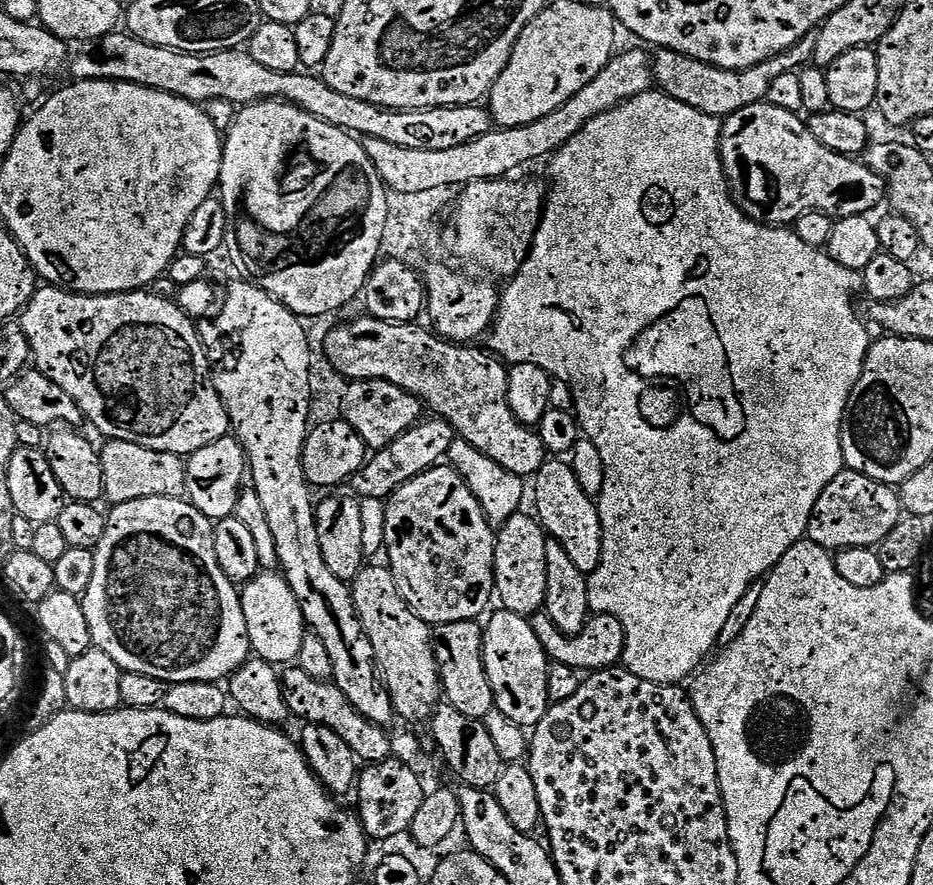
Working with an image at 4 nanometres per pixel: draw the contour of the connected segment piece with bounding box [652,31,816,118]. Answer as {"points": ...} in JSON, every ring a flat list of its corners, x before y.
{"points":[[811,31,785,52,779,52,777,56,772,56,758,66,740,70,715,68,706,62,698,62,686,54,678,54,669,48,662,48,652,56,652,75,655,87,670,98,678,102,686,102,686,106,694,106,694,110,702,110,702,114,727,118,746,106,761,103,767,97,771,83,779,75,805,67,812,60,815,45,816,32]]}

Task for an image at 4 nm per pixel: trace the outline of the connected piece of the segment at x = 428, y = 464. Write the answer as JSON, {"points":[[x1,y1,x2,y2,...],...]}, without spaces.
{"points":[[433,415,431,419,421,419,420,423,413,426,406,434,402,434,385,448,379,449,352,477,351,491,360,498,369,496,372,500,387,501,392,493,399,490,406,482,431,473,432,469,441,463,440,459,443,456,445,459,451,453,452,443,458,439,452,424,444,417]]}

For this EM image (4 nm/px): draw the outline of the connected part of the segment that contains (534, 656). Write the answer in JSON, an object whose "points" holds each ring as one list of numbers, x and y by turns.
{"points":[[503,610,493,611,483,625,486,647,484,665,492,693,496,698,495,711,501,712,508,724,524,730,535,729,550,707,548,671,550,657,545,652,538,634,532,629,531,619]]}

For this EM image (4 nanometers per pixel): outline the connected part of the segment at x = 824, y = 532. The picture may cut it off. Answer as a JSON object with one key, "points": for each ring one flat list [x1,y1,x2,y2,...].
{"points":[[839,472,822,490,808,523,807,539,829,550,841,548,876,548,886,534,898,526,902,515,899,491,891,484,883,484,864,472]]}

